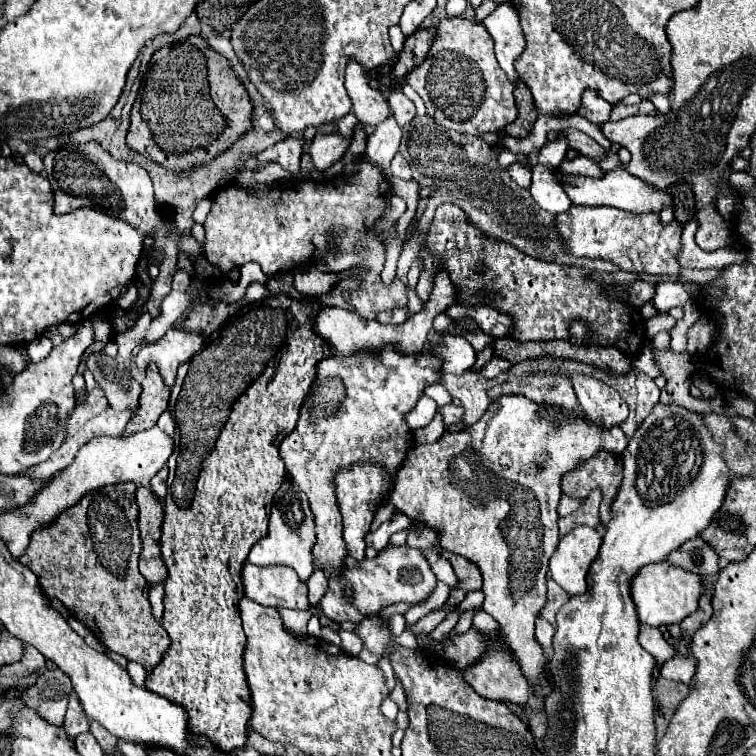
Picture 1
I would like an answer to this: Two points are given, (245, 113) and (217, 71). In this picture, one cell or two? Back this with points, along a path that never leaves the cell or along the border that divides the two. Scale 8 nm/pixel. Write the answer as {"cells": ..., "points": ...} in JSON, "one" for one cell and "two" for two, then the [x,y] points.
{"cells":"one","points":[[227,99],[224,86],[216,72]]}

